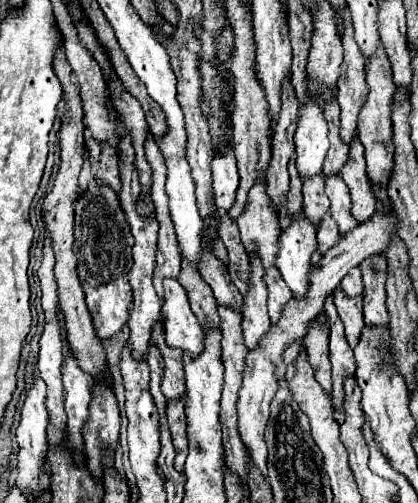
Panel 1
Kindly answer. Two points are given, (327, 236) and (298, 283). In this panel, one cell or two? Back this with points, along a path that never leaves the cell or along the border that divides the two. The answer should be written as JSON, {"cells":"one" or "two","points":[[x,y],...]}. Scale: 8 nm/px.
{"cells":"two","points":[[312,266],[312,256],[313,253],[316,253],[318,243],[316,238],[316,228]]}

